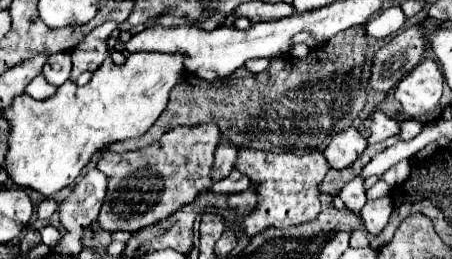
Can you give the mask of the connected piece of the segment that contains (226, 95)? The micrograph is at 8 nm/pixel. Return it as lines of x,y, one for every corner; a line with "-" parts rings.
350,27
346,31
340,31
330,41
326,41
322,47
312,49
308,57
296,59
296,57
284,57
284,59
272,59
270,67
262,73
248,73
248,69
240,67
232,77
224,77
224,81
200,81
198,77
184,75
174,89
170,91
170,101
164,113
158,117
158,121
148,129
144,135
120,141
116,145
110,145
108,149
114,153
126,153
126,151
140,151
152,143
156,143
168,129
174,129
178,125
198,125
204,121
216,121
222,131
222,141
230,139
236,141
236,145
262,149
262,151
288,151
296,155
304,153
316,153
324,151
330,143
330,139
348,129
354,119
360,115
366,103
366,91
368,91
368,71
366,71
366,33
358,27

